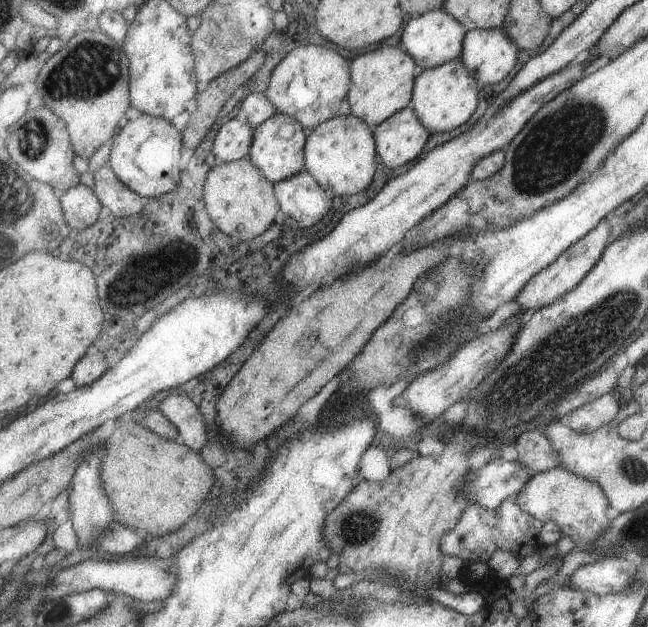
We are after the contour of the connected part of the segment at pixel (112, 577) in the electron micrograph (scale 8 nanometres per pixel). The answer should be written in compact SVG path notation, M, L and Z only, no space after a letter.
M129 557L128 560L119 558L115 561L99 561L96 558L87 559L83 563L73 565L68 569L63 569L52 582L52 585L44 590L43 600L53 600L59 596L72 595L90 591L93 589L103 589L109 594L125 594L131 598L137 598L147 604L154 600L166 601L176 587L178 576L169 568L161 566L162 558L155 557Z

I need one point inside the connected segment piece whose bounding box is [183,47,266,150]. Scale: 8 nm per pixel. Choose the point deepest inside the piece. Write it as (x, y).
(210, 99)

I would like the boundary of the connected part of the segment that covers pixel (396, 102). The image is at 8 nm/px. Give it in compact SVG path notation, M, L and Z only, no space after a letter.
M385 45L380 49L359 55L359 58L352 61L350 84L352 113L375 128L396 112L410 106L411 101L414 100L414 88L419 73L420 69L415 58L397 46Z

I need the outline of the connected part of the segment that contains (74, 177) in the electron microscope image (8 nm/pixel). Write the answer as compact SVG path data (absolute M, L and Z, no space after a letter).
M44 106L28 110L17 122L7 128L6 143L11 156L19 166L44 183L51 183L62 194L82 184L79 170L73 164L76 152L70 135L70 128L54 110Z

